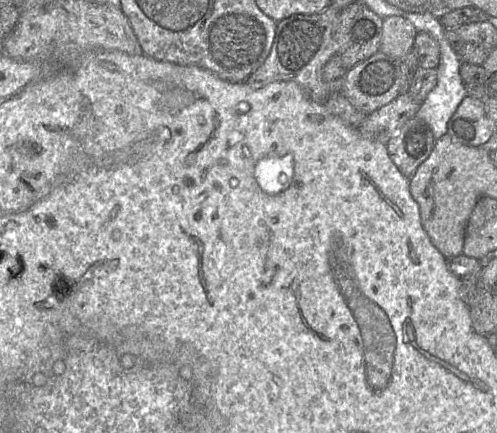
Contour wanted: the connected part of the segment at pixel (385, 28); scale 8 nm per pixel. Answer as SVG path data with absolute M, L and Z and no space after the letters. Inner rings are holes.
M388 16L383 20L379 51L402 60L412 50L417 33L413 24L406 18Z

